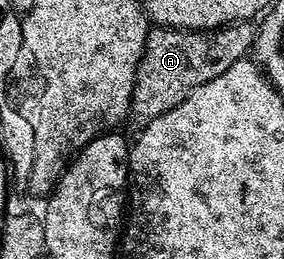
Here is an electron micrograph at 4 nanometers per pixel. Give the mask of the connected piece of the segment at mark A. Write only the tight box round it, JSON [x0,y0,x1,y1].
[132,20,255,124]

